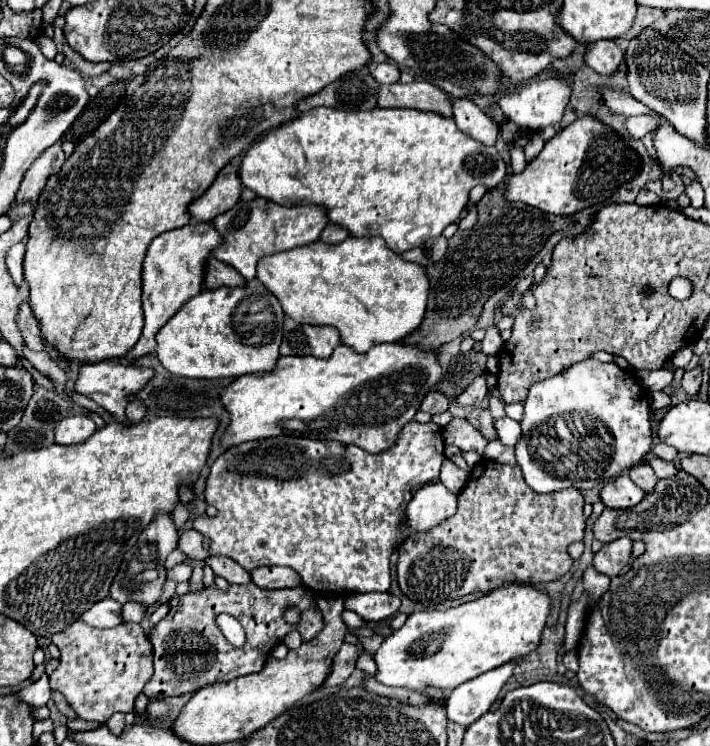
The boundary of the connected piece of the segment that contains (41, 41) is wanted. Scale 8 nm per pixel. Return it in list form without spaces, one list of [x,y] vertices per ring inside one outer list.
[[[39,36],[35,42],[39,44],[39,48],[41,48],[41,52],[43,52],[43,56],[45,56],[47,60],[55,60],[55,56],[57,56],[57,48],[55,48],[55,44],[53,44],[51,38],[47,38],[47,36]]]

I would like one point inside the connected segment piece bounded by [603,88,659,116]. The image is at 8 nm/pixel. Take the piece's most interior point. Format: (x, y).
(620, 102)

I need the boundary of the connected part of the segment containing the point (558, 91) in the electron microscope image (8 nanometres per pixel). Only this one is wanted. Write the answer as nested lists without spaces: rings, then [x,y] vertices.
[[[545,78],[545,80],[535,80],[521,90],[509,92],[507,96],[499,98],[499,108],[507,116],[507,120],[519,124],[525,130],[537,130],[543,126],[553,126],[561,120],[569,100],[571,100],[573,88],[571,82],[563,82],[563,78]]]

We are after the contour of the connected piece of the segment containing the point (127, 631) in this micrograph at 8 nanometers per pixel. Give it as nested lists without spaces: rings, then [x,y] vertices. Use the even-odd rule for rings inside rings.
[[[77,620],[63,632],[53,634],[53,644],[61,650],[61,658],[59,658],[59,666],[49,676],[51,690],[59,690],[67,698],[67,702],[71,704],[71,708],[77,712],[79,718],[105,724],[115,712],[133,712],[135,710],[135,700],[143,692],[143,686],[147,684],[147,680],[153,674],[151,642],[139,624],[123,622],[115,628],[101,630],[101,628],[93,628],[93,626],[85,624],[83,620]]]

